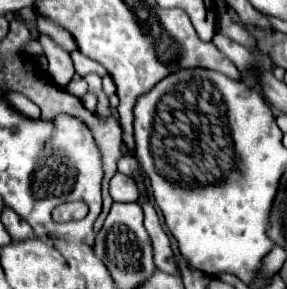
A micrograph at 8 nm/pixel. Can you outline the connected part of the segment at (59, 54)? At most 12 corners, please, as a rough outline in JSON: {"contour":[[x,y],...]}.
{"contour":[[48,36],[38,38],[48,74],[58,86],[74,78],[70,54]]}

